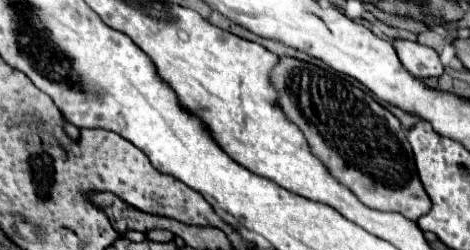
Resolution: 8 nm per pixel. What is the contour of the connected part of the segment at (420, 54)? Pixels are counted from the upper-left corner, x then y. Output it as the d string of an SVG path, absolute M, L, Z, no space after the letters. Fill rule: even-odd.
M394 40L394 48L400 56L400 62L406 70L410 70L416 78L428 78L428 76L442 76L444 66L436 54L436 50L422 46L418 42L410 40Z

